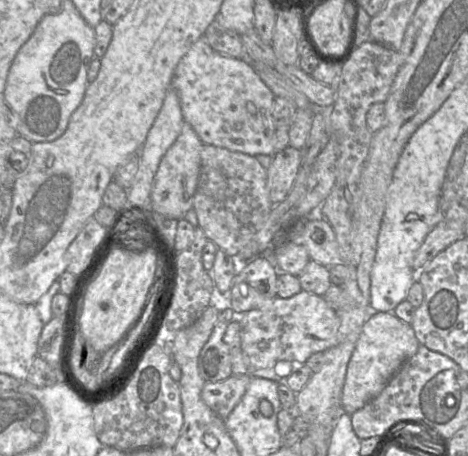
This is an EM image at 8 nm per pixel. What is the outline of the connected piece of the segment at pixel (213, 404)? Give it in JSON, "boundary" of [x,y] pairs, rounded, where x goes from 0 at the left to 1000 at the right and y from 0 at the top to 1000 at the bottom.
{"boundary":[[[532,820],[494,822],[481,833],[440,838],[429,873],[479,923],[524,864],[536,836]]]}

